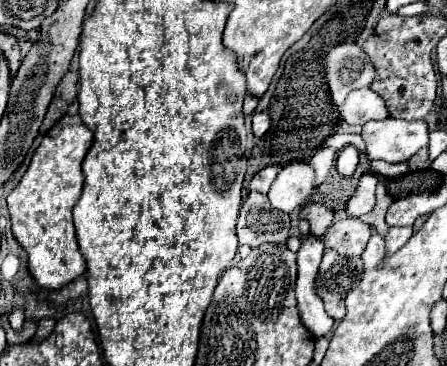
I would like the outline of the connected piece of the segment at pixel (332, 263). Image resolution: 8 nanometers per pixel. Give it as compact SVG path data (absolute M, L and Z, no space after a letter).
M325 251L319 275L317 275L317 295L325 303L325 311L333 319L345 317L345 295L357 287L361 281L363 263L361 257L357 259L345 259L343 255L337 255L335 251Z

